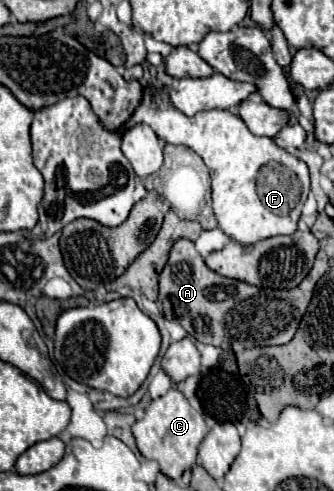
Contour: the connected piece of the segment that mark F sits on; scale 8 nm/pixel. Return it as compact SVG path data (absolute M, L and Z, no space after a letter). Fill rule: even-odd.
M146 88L142 104L124 130L146 122L166 144L180 144L192 148L208 166L212 174L212 208L218 228L242 246L252 246L260 240L294 234L302 210L302 198L308 194L310 176L308 166L296 156L280 150L272 138L254 136L246 124L228 110L206 110L196 116L184 116L176 108L154 108Z

